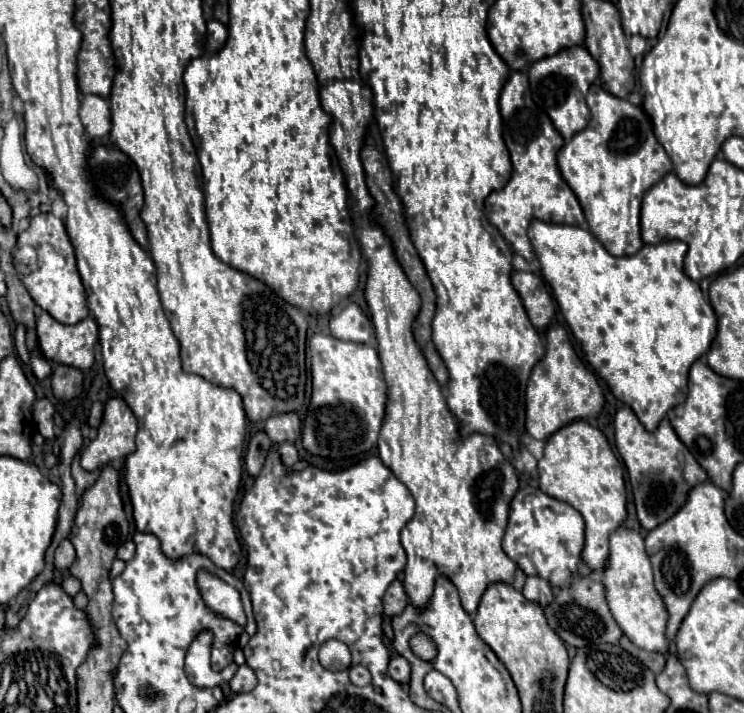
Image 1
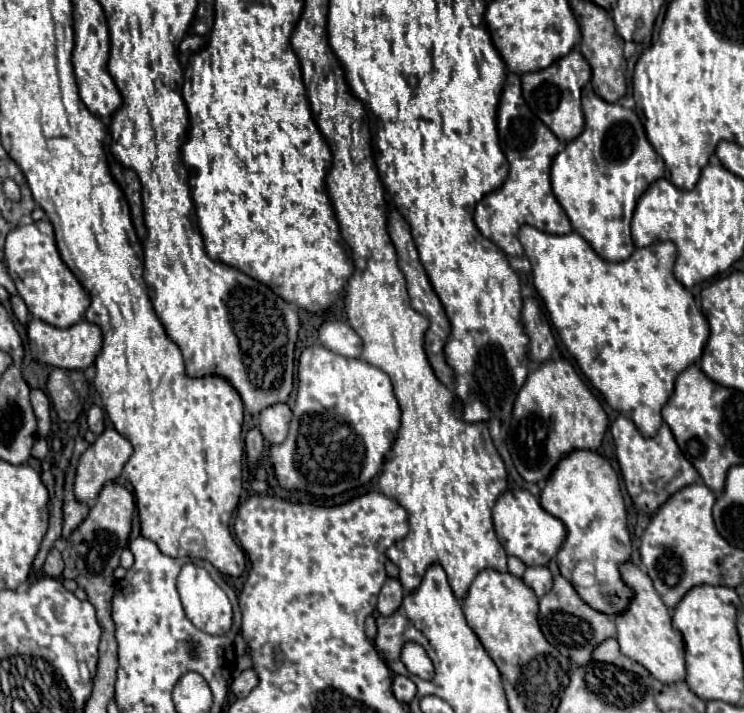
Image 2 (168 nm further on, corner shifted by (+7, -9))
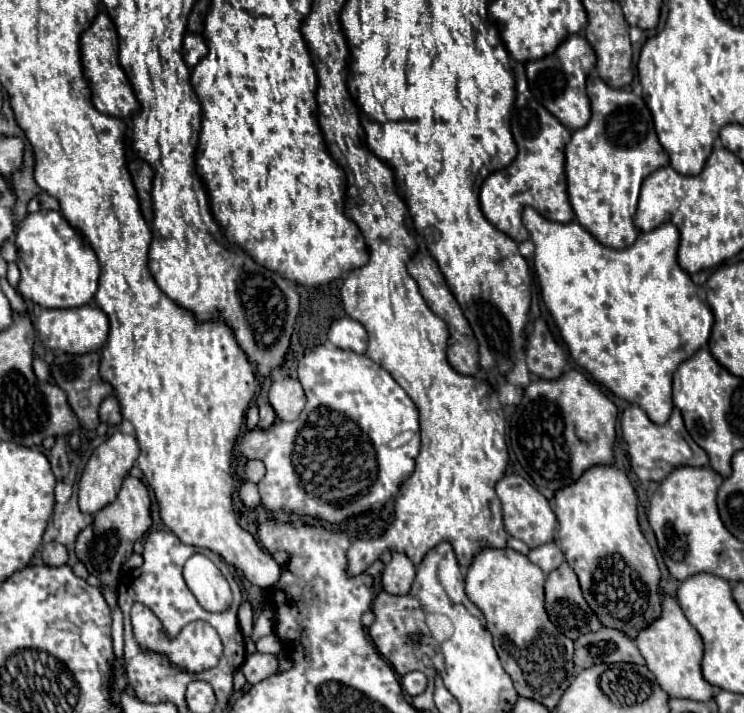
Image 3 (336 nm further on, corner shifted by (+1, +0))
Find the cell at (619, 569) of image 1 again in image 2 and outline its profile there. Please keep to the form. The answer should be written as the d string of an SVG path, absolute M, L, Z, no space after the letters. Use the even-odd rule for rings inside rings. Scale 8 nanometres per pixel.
M623 562L619 566L623 582L633 590L633 598L621 614L615 614L617 624L617 642L621 652L631 660L645 666L653 678L665 684L673 684L677 680L685 680L685 660L683 660L683 642L681 634L671 626L671 614L659 594L653 588L651 578L637 568L633 562Z

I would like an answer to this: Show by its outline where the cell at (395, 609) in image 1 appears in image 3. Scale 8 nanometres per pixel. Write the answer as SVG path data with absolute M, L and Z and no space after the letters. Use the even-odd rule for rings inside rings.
M395 551L391 563L385 565L381 573L381 585L391 595L407 595L411 589L411 583L415 579L415 565L405 553Z

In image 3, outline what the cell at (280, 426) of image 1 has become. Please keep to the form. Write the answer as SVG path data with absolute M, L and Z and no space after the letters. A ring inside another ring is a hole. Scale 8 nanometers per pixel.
M285 377L271 383L269 389L269 403L273 405L275 413L283 421L293 421L305 407L305 393L297 379Z

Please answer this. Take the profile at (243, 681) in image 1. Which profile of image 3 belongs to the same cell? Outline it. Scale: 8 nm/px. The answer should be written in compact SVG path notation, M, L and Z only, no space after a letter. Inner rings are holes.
M253 653L245 659L241 671L245 675L245 679L255 685L267 677L271 677L273 673L277 673L277 667L279 667L279 661L275 655L271 653Z

